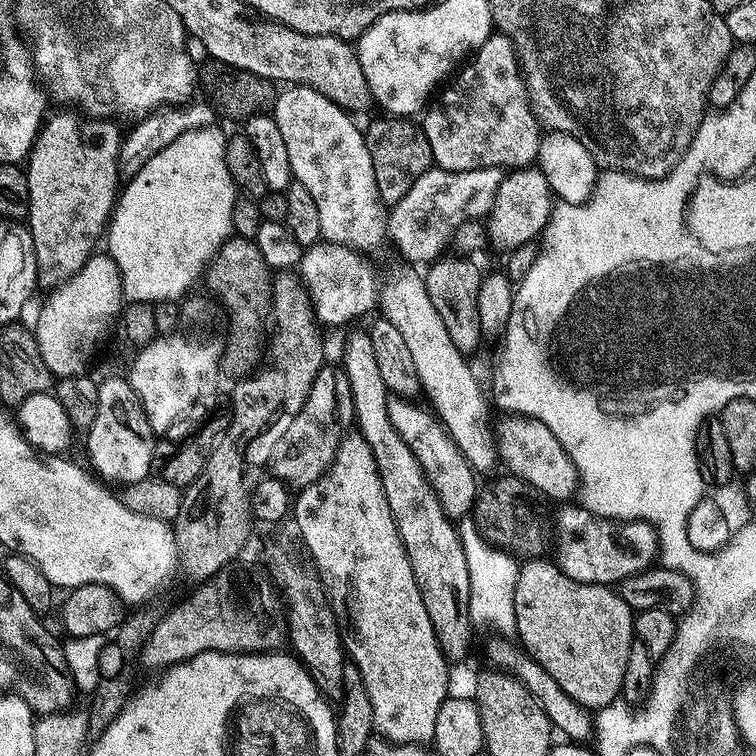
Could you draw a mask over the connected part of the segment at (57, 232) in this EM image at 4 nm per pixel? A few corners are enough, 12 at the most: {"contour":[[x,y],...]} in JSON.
{"contour":[[45,119],[26,157],[34,280],[97,251],[121,187],[119,132]]}

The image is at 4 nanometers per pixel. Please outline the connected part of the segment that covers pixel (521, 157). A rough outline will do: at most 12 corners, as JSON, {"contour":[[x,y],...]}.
{"contour":[[511,38],[423,113],[435,167],[515,170],[542,125]]}

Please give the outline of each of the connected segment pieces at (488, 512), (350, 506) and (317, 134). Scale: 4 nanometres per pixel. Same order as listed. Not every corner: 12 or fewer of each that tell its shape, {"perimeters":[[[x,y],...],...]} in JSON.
{"perimeters":[[[508,474],[472,506],[480,535],[517,558],[553,547],[554,516],[528,516],[529,489]],[[367,442],[294,500],[374,728],[427,745],[448,667]],[[307,84],[274,101],[321,237],[357,250],[386,212],[361,125]]]}

